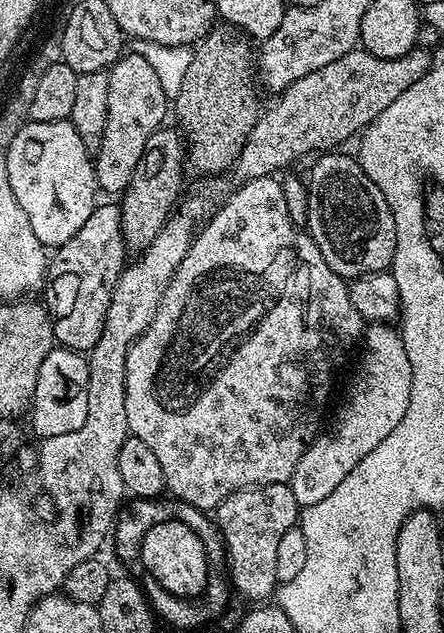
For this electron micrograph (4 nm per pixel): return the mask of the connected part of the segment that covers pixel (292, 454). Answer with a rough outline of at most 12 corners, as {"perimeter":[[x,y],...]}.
{"perimeter":[[246,181],[127,351],[196,509],[288,482],[366,322]]}

